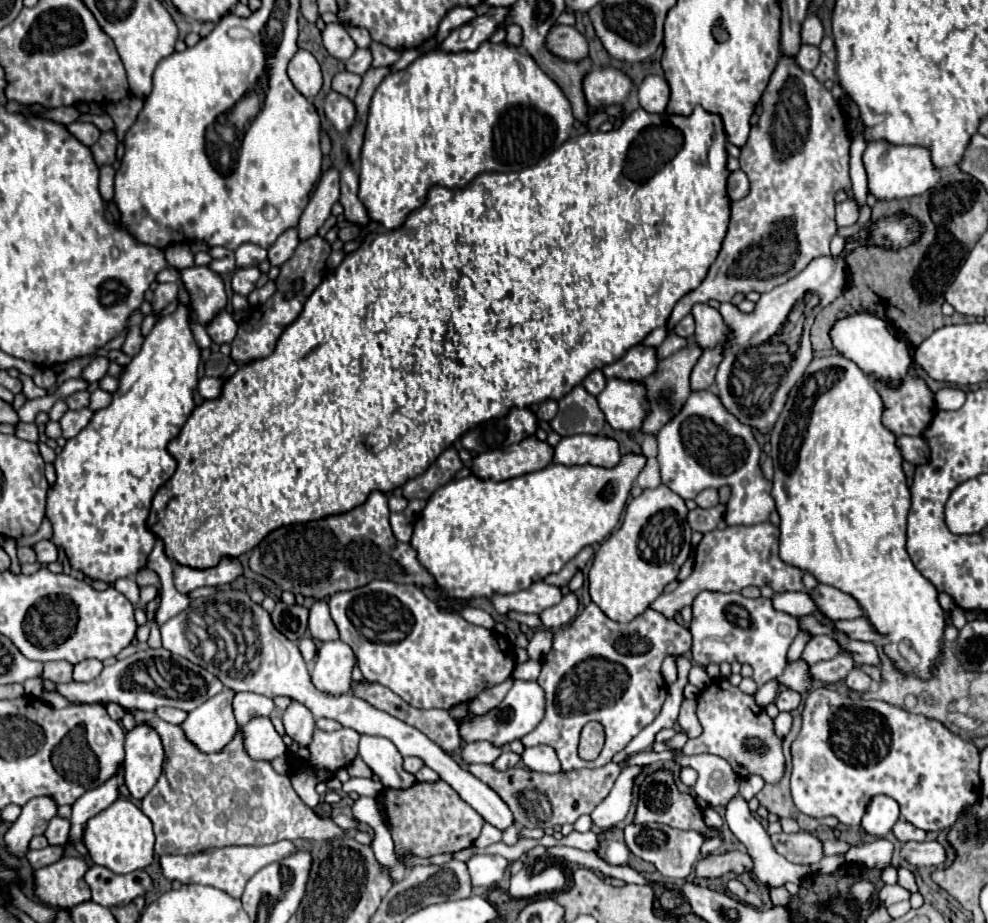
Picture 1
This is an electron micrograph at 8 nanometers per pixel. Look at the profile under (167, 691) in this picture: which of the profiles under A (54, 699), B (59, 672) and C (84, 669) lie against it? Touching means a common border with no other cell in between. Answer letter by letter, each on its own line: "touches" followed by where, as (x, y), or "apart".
A: touches (59, 694)
B: touches (55, 682)
C: touches (91, 680)

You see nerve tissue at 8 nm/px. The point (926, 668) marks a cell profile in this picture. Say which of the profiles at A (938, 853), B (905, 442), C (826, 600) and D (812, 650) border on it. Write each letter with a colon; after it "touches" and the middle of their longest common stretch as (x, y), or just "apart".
A: apart
B: touches (899, 449)
C: touches (846, 594)
D: apart

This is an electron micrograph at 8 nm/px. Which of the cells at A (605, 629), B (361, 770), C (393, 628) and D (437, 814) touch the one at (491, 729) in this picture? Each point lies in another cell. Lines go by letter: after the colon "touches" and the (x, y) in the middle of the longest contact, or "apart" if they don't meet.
A: touches (542, 713)
B: apart
C: touches (457, 704)
D: apart

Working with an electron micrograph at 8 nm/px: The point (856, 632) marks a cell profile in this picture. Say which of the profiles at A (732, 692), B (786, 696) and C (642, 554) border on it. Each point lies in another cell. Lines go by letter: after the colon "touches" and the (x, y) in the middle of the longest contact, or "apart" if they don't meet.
A: apart
B: apart
C: apart

